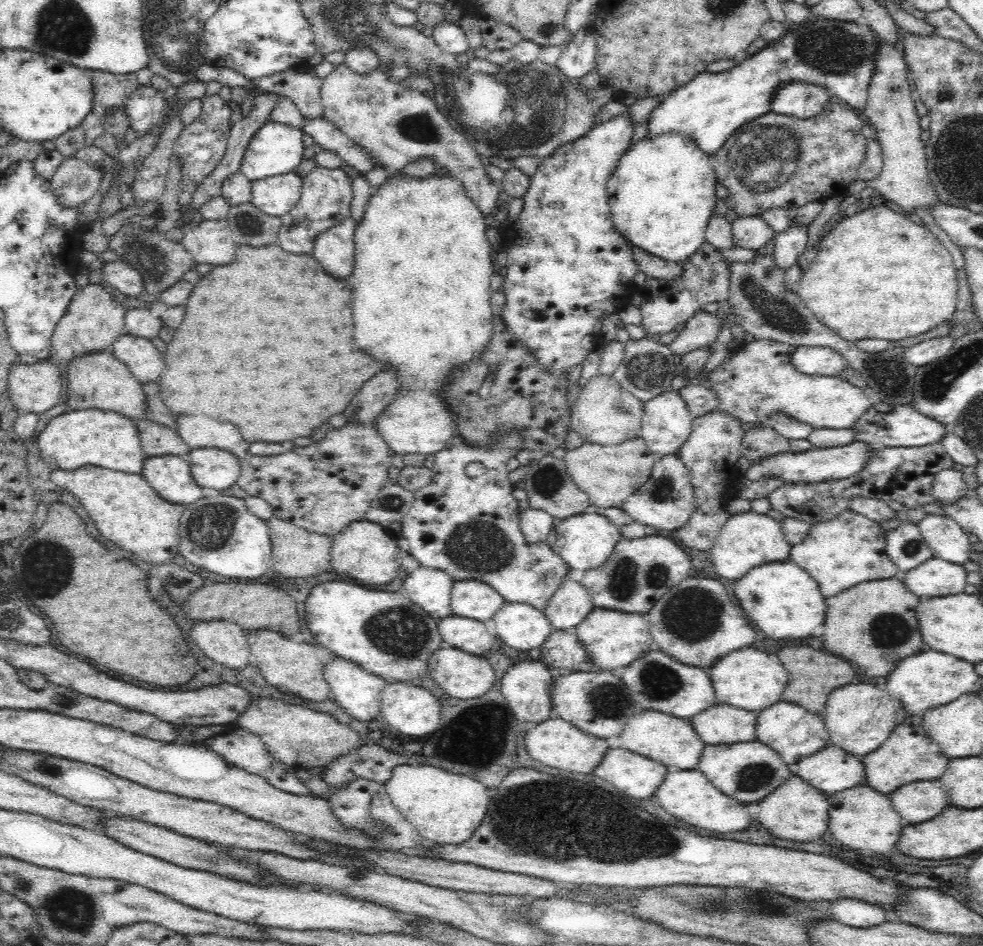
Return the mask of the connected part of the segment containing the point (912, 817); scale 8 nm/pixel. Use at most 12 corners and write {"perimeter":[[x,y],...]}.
{"perimeter":[[938,778],[906,783],[889,797],[906,824],[950,806]]}

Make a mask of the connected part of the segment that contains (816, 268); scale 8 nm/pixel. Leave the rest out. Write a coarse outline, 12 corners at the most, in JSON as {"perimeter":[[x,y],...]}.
{"perimeter":[[893,206],[843,216],[797,296],[853,343],[950,320],[957,268]]}

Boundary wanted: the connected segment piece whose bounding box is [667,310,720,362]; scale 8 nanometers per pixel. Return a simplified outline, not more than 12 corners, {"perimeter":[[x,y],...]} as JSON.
{"perimeter":[[698,311],[667,347],[673,361],[712,344],[720,331],[715,314]]}

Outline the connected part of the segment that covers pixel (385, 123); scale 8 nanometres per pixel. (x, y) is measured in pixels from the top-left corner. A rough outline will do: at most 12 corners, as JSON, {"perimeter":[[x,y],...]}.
{"perimeter":[[335,65],[323,116],[398,172],[428,158],[478,210],[501,185],[432,96]]}

